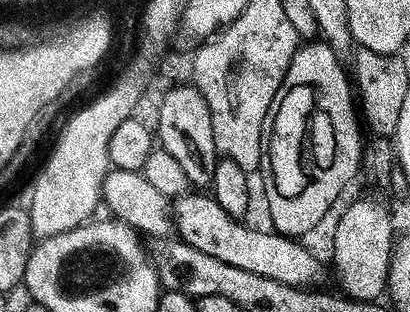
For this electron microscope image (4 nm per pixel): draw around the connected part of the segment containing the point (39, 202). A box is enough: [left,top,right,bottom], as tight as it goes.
[26,77,140,239]

